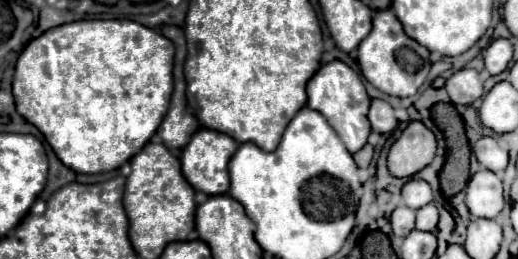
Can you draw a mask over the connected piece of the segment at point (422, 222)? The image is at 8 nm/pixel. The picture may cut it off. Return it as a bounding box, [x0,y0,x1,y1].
[417,203,439,231]

